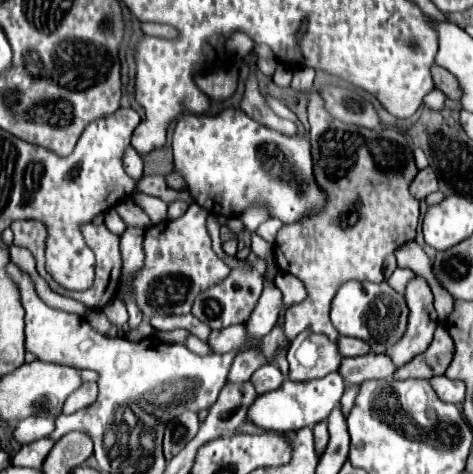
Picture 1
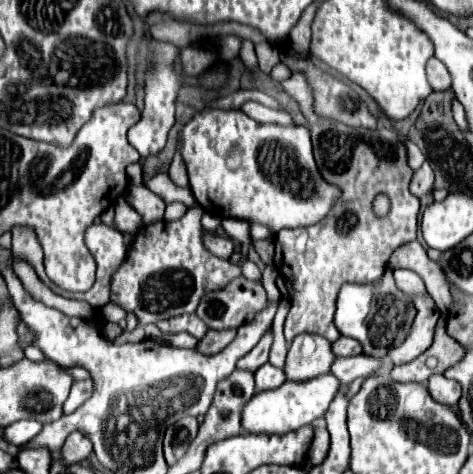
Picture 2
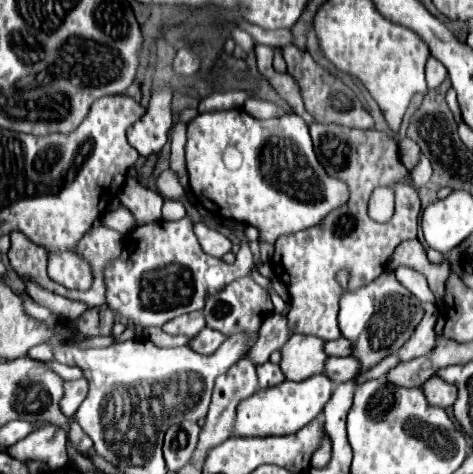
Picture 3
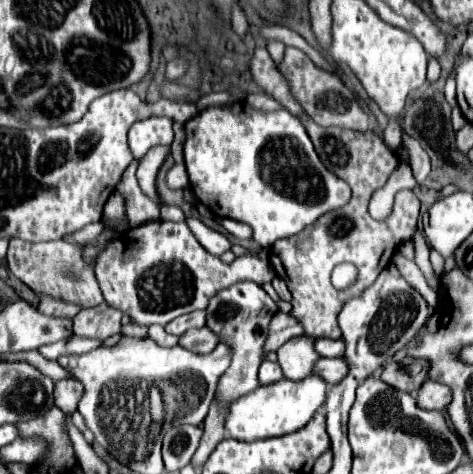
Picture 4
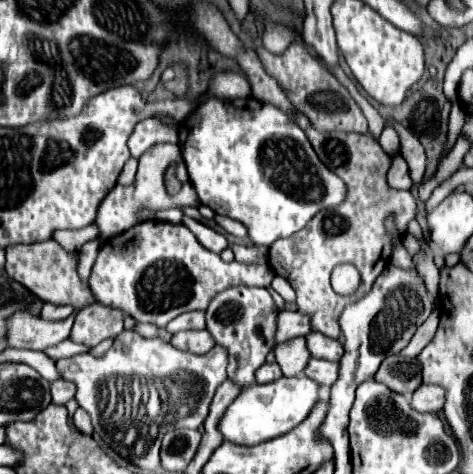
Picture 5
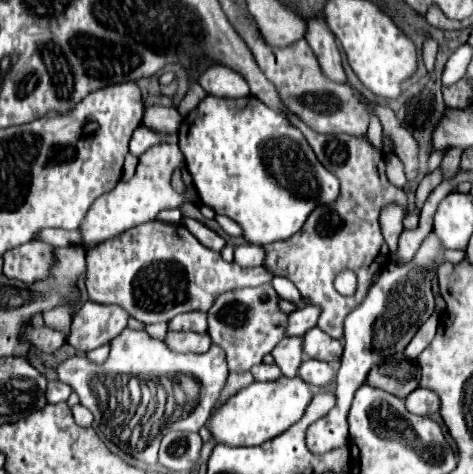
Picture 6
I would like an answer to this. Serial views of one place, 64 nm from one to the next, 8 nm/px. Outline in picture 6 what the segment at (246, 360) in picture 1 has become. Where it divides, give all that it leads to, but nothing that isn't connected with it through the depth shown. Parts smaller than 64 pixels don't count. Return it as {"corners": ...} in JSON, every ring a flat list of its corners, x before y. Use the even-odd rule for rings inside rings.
{"corners":[[304,306,290,312,286,320,286,336,304,336,310,328,316,326,318,316,320,316,320,308,316,306]]}

